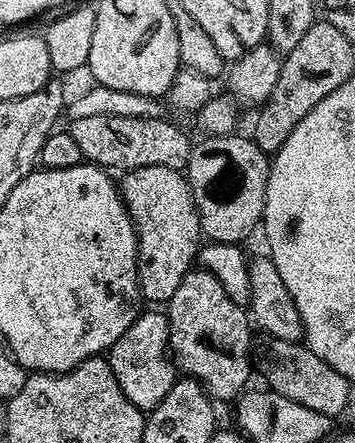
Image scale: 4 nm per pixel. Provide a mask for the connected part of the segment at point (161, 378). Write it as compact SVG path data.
M138 312L136 319L131 323L131 327L127 327L127 331L123 331L123 335L119 335L116 343L107 350L107 360L115 379L119 379L119 387L123 387L123 395L127 395L127 399L131 399L131 403L135 403L137 409L148 411L159 407L159 403L163 403L163 398L167 396L167 391L171 391L175 380L175 366L169 351L168 316L164 312Z

